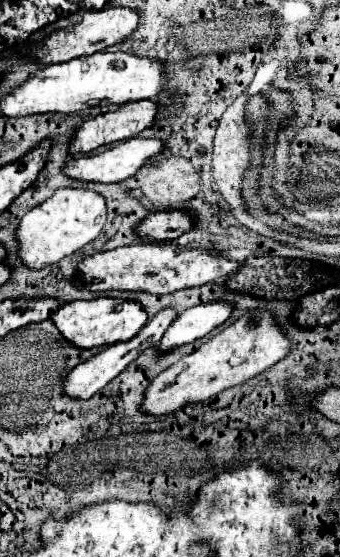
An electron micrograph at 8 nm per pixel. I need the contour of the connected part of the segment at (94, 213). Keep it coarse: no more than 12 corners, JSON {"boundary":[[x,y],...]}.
{"boundary":[[60,188],[18,226],[20,258],[42,268],[92,242],[106,198]]}

